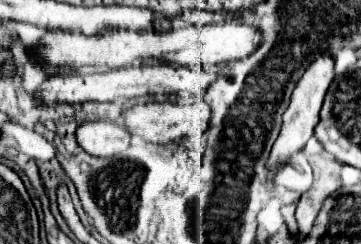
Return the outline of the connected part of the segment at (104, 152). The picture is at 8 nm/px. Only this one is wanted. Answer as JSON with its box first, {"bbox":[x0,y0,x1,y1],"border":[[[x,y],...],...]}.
{"bbox":[76,122,130,156],"border":[[[84,122],[76,130],[78,144],[92,156],[114,156],[128,148],[130,134],[114,122]]]}

